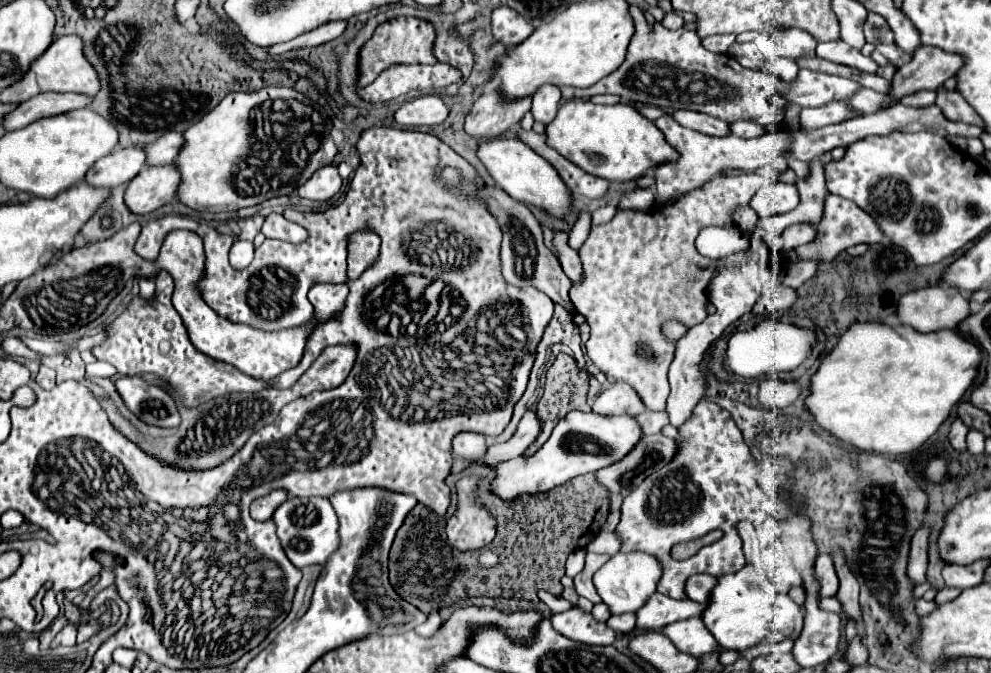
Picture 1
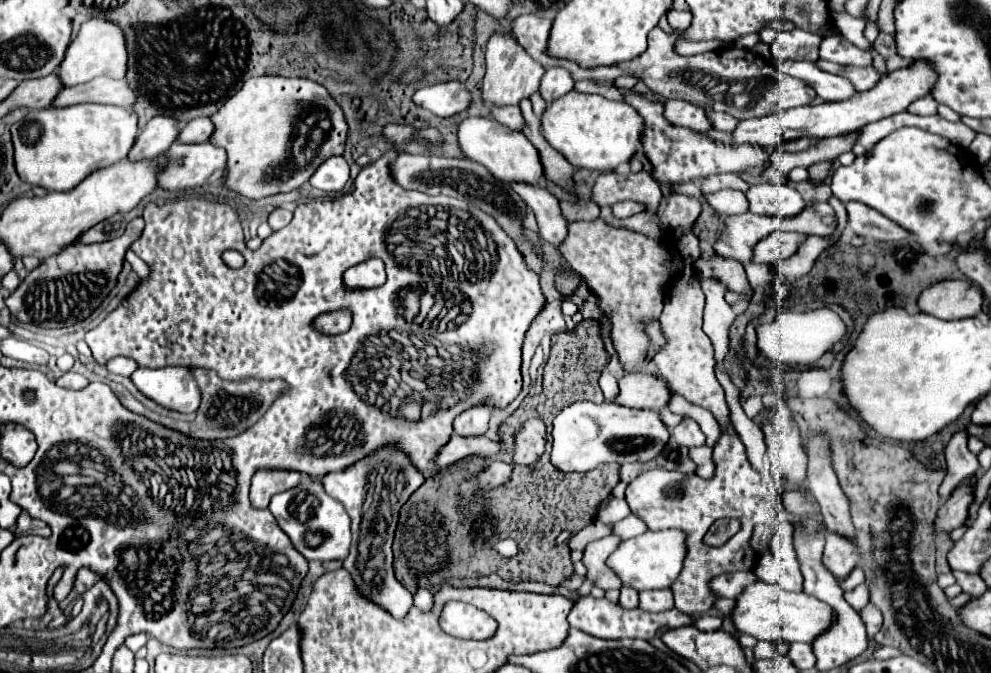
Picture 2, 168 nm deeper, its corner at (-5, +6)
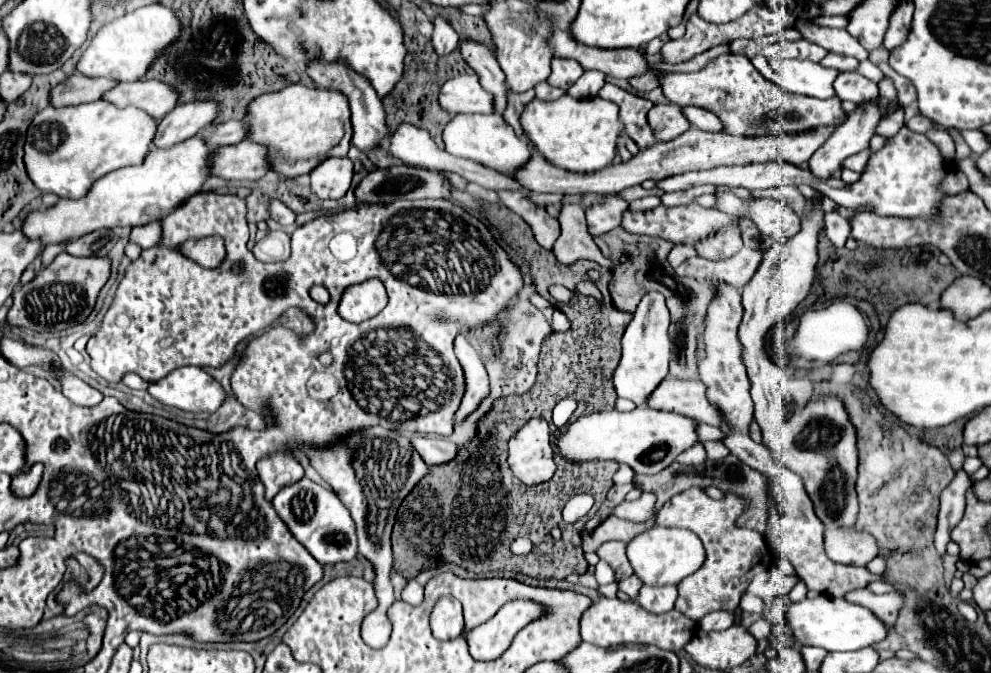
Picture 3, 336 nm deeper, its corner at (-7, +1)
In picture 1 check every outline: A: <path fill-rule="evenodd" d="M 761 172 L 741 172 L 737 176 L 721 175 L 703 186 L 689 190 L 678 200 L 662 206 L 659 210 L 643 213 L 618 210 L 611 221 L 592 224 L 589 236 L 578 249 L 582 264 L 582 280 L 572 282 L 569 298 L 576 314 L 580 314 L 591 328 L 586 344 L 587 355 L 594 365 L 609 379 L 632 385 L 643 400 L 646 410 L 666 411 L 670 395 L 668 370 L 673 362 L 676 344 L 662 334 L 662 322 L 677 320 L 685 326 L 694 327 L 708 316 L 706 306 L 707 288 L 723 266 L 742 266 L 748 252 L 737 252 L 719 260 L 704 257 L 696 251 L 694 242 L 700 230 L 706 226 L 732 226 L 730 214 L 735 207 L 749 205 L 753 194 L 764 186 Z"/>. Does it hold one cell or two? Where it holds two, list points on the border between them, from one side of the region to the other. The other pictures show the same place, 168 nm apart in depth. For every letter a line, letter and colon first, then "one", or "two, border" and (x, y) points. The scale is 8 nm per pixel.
A: one

